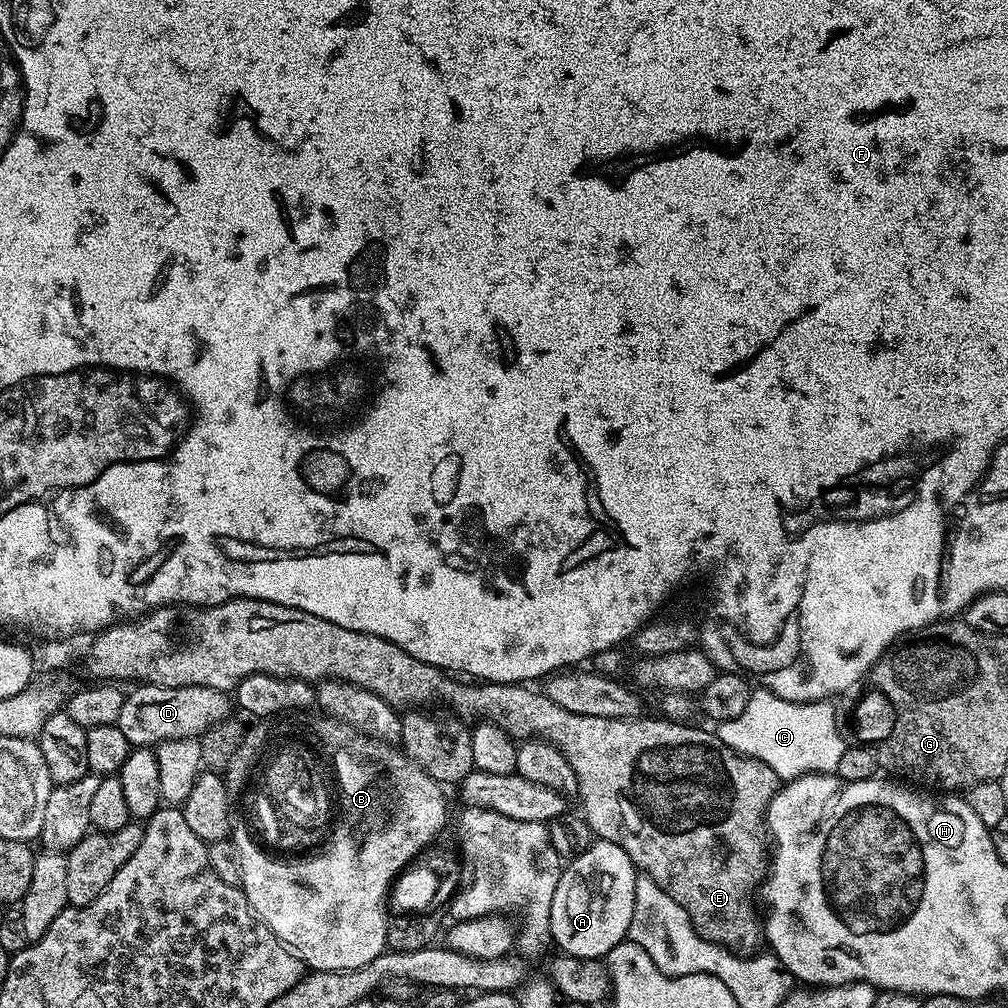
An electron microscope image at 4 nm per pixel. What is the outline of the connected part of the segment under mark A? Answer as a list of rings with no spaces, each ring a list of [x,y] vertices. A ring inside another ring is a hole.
[[[596,838],[583,854],[576,857],[561,871],[558,890],[554,890],[554,902],[550,906],[551,943],[560,947],[566,956],[583,960],[599,960],[607,957],[618,942],[622,942],[630,930],[630,918],[634,918],[634,890],[638,869],[632,863],[630,854],[614,842]]]

